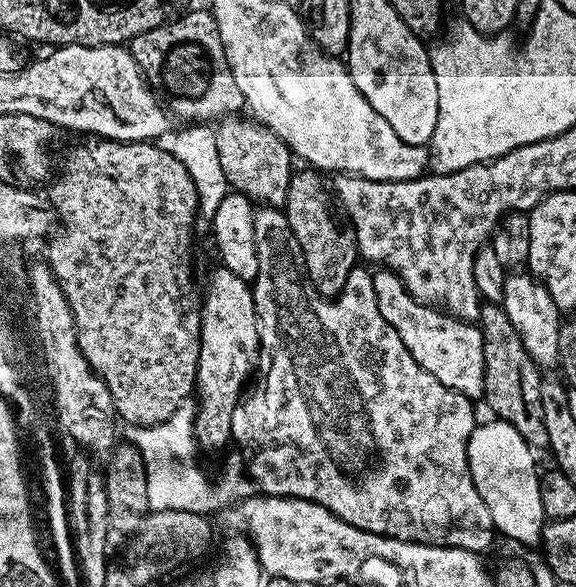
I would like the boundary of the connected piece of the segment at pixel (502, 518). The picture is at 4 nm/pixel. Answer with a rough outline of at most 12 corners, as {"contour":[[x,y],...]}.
{"contour":[[507,420],[467,442],[473,485],[505,538],[545,526],[536,452]]}

